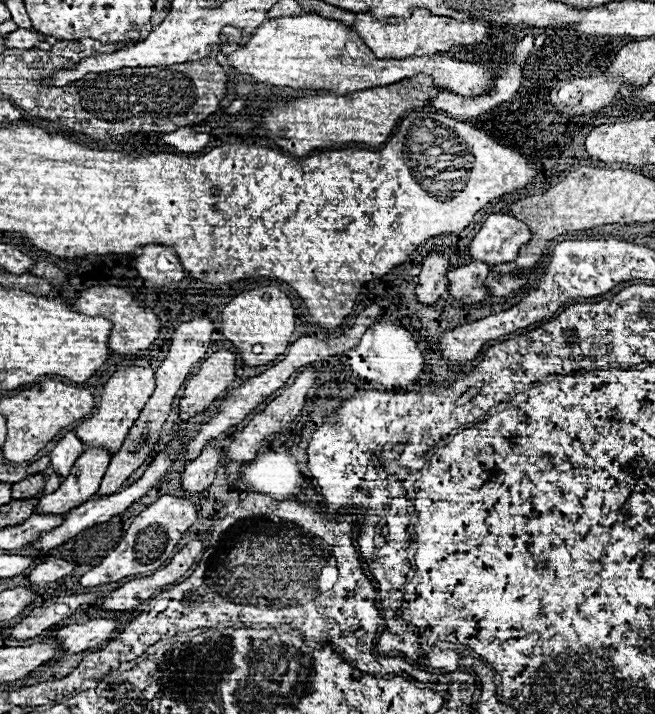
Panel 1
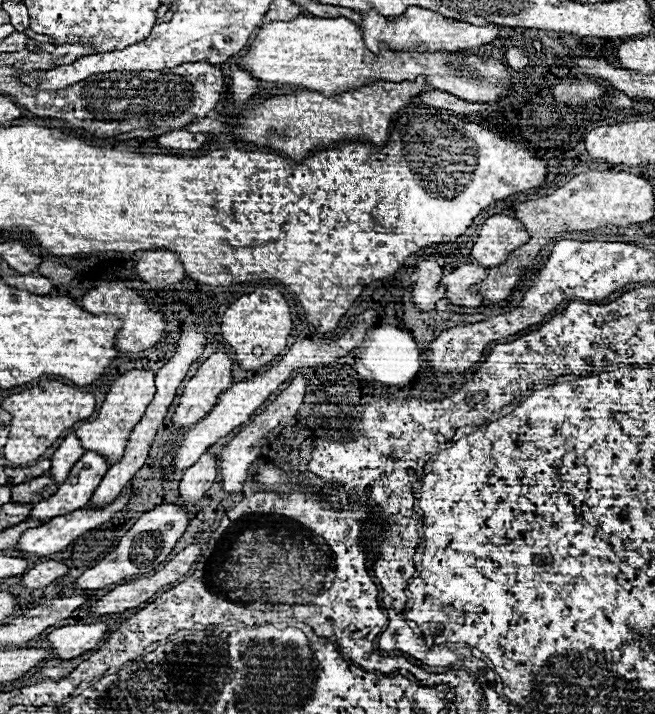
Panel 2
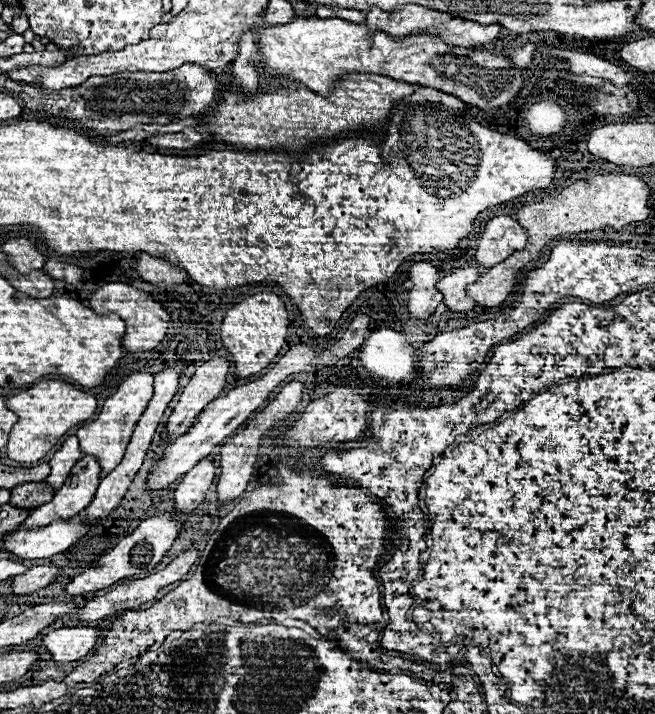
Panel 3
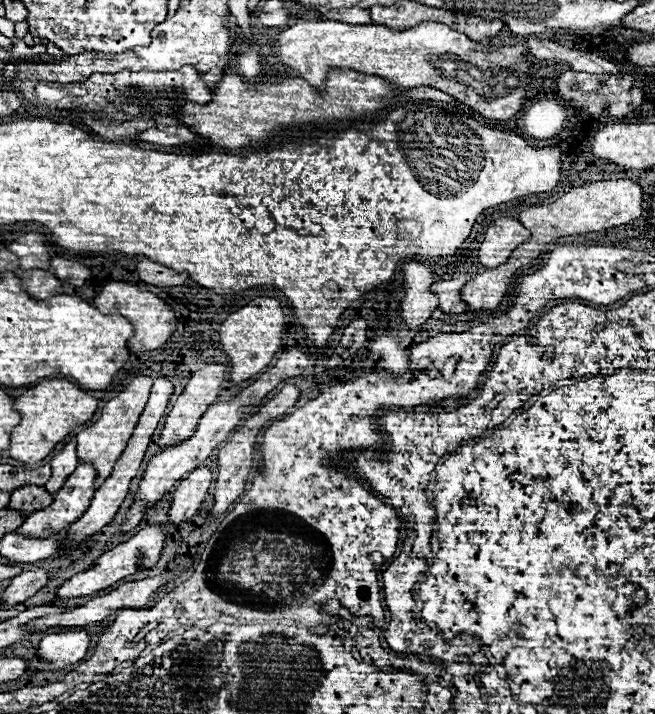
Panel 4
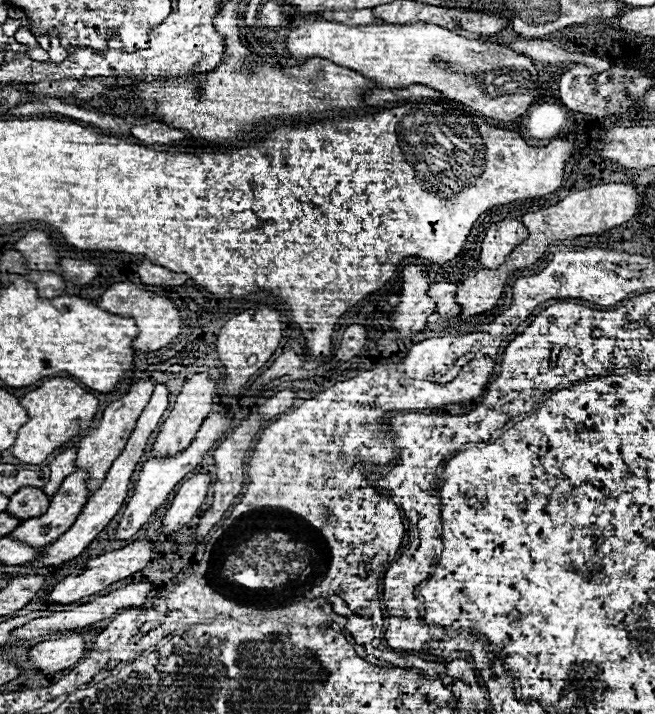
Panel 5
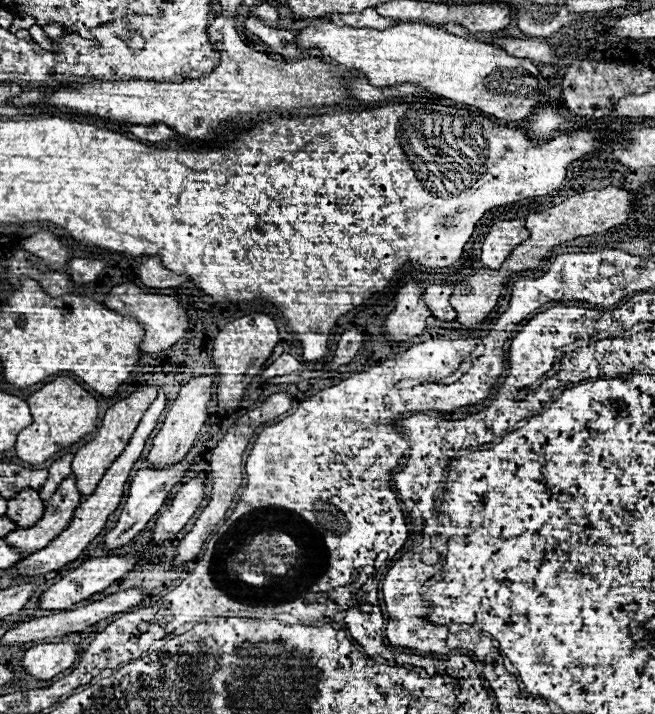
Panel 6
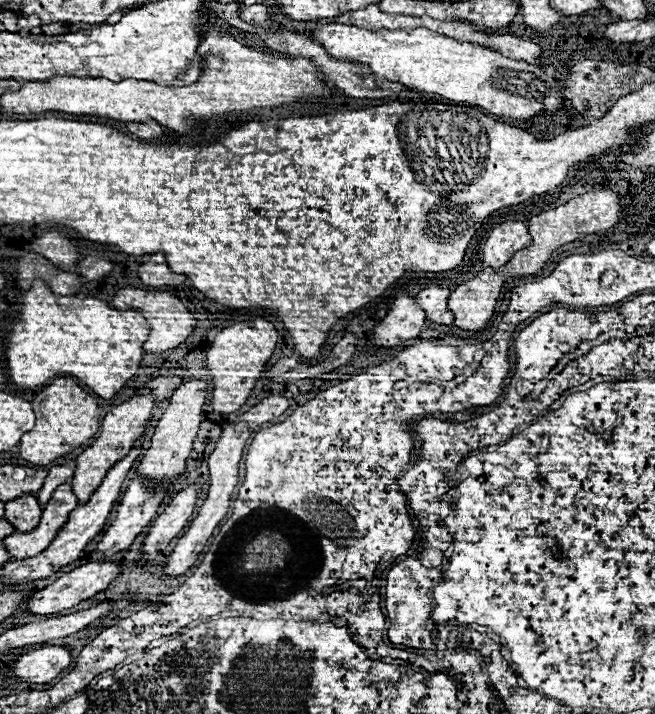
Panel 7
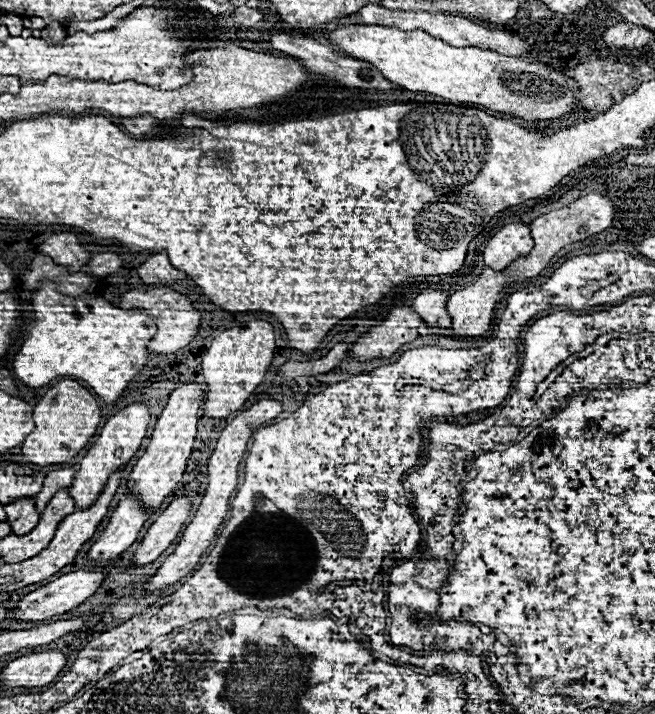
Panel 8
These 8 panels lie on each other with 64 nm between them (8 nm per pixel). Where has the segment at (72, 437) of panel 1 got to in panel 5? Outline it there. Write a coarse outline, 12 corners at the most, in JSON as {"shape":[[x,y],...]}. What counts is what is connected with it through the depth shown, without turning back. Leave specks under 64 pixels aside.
{"shape":[[76,450],[50,462],[50,482],[42,488],[48,496],[60,488],[70,472],[76,470]]}

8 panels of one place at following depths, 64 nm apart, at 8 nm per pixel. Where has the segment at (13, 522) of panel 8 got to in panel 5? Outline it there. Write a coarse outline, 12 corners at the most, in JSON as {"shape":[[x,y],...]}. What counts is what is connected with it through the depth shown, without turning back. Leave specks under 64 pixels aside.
{"shape":[[34,486],[10,496],[6,510],[20,520],[46,512],[50,498]]}

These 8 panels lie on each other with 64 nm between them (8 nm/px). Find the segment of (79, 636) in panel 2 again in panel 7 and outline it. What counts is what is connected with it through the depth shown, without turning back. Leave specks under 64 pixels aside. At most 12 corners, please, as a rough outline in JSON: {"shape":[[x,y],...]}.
{"shape":[[42,646],[20,656],[12,676],[48,684],[72,664],[70,648]]}

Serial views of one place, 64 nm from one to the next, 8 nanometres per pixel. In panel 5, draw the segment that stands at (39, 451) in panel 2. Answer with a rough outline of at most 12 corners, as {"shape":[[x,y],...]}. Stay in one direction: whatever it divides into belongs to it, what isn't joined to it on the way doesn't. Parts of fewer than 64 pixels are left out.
{"shape":[[70,378],[24,394],[12,454],[42,464],[86,430],[98,400]]}

